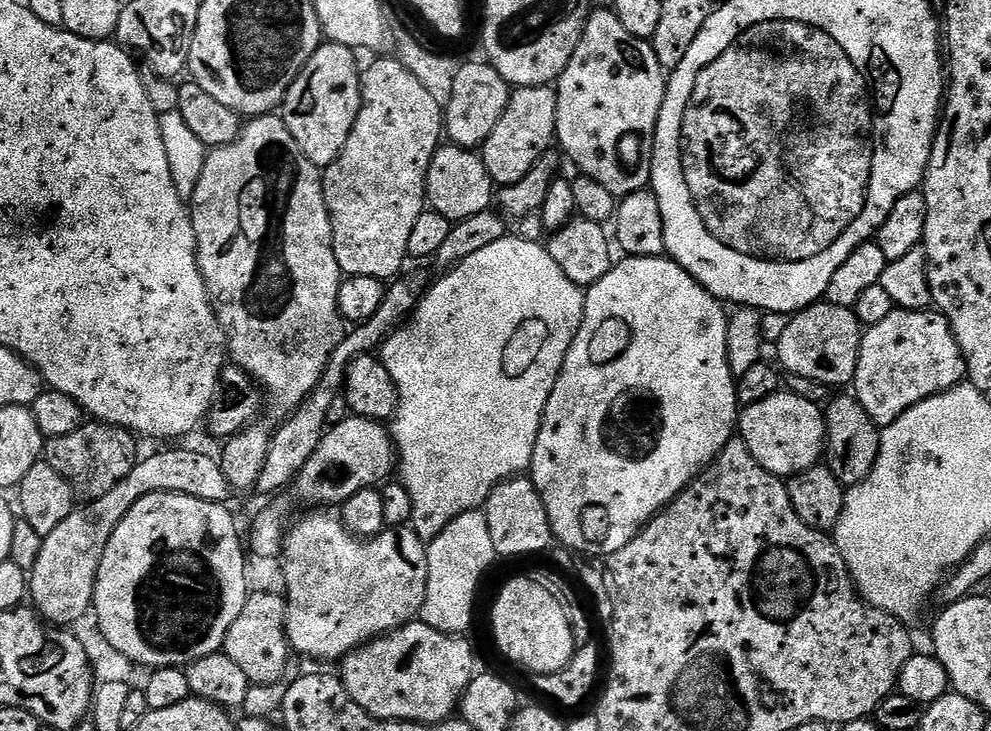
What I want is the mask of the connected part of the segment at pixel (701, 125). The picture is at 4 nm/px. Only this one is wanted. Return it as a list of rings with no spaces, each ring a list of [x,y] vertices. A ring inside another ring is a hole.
[[[737,46],[722,54],[702,74],[698,74],[698,82],[694,86],[694,94],[690,94],[690,106],[686,106],[686,118],[682,122],[682,147],[684,150],[684,173],[686,182],[692,191],[692,199],[696,201],[696,209],[706,222],[706,230],[718,238],[730,250],[738,250],[738,254],[747,256],[759,256],[762,260],[779,262],[782,260],[805,260],[814,258],[814,254],[822,254],[826,246],[830,246],[858,218],[858,214],[864,209],[864,197],[870,191],[870,181],[872,178],[872,156],[850,156],[846,146],[832,144],[828,140],[818,140],[818,116],[816,116],[816,106],[802,96],[790,96],[788,102],[778,104],[778,62],[779,55],[770,54],[760,46]]]

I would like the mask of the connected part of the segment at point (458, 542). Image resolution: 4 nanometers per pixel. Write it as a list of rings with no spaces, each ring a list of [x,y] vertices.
[[[483,511],[467,512],[442,534],[430,540],[428,550],[428,581],[426,582],[426,602],[422,606],[419,619],[434,626],[434,630],[449,634],[467,633],[472,624],[472,611],[476,608],[476,591],[484,571],[497,559],[494,542],[490,542],[490,530],[486,526]]]

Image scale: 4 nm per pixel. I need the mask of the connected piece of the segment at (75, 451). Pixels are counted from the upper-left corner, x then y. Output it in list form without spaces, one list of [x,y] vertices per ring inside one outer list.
[[[85,422],[74,434],[65,434],[62,438],[47,441],[42,453],[66,482],[70,482],[72,493],[77,501],[87,502],[102,498],[102,494],[110,494],[130,470],[134,470],[138,453],[136,453],[137,437],[127,428],[120,428],[117,424],[102,424],[99,422]]]

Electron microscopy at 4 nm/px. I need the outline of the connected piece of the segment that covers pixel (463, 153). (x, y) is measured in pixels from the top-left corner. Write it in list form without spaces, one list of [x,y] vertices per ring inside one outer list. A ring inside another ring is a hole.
[[[448,142],[437,148],[428,167],[426,200],[431,211],[442,214],[453,222],[474,218],[474,214],[482,214],[493,207],[494,181],[486,170],[483,159],[475,151]]]

